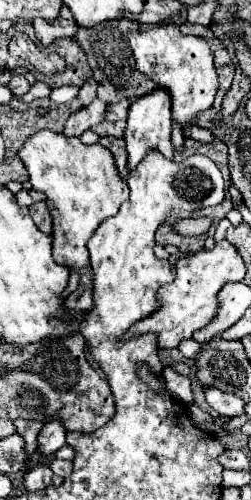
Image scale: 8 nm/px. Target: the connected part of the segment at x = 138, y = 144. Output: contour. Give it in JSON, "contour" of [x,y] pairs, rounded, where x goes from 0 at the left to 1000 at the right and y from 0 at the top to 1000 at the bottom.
{"contour":[[[645,176],[614,180],[606,192],[566,192],[566,200],[526,200],[526,220],[510,228],[502,252],[502,300],[510,300],[510,340],[534,340],[590,304],[637,304],[653,316],[693,316],[693,296],[677,284],[685,264],[681,196],[645,184]]]}

